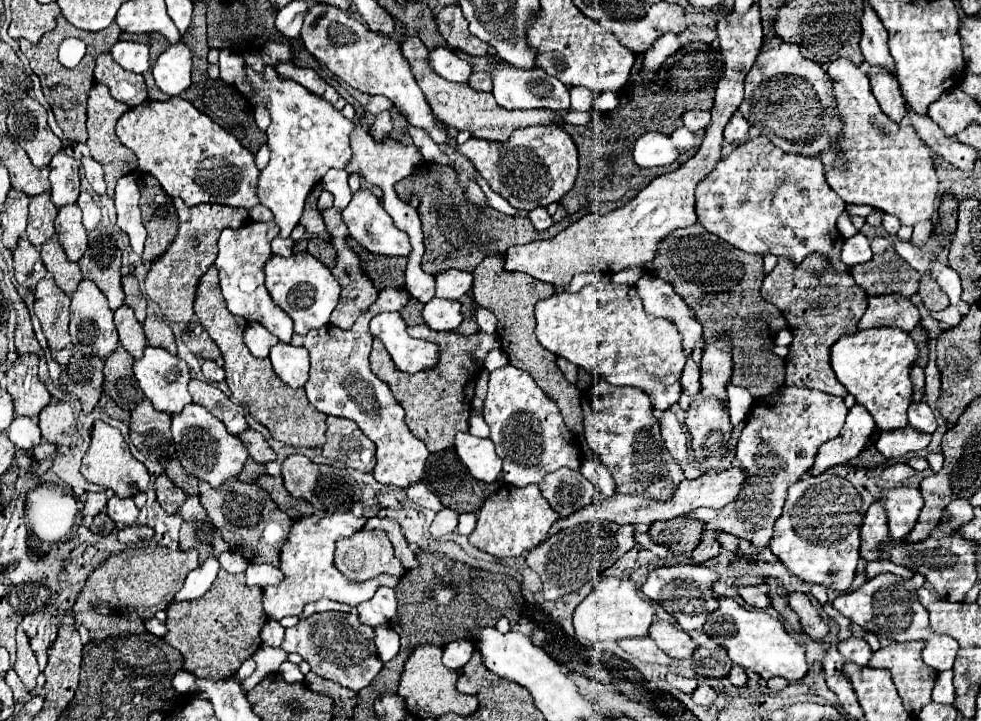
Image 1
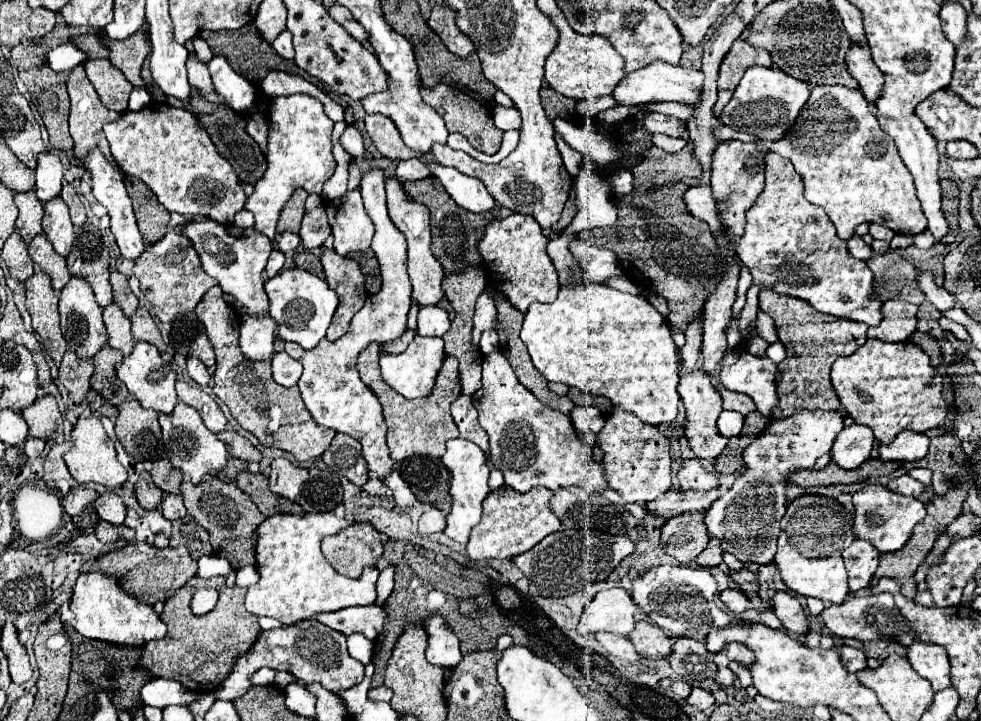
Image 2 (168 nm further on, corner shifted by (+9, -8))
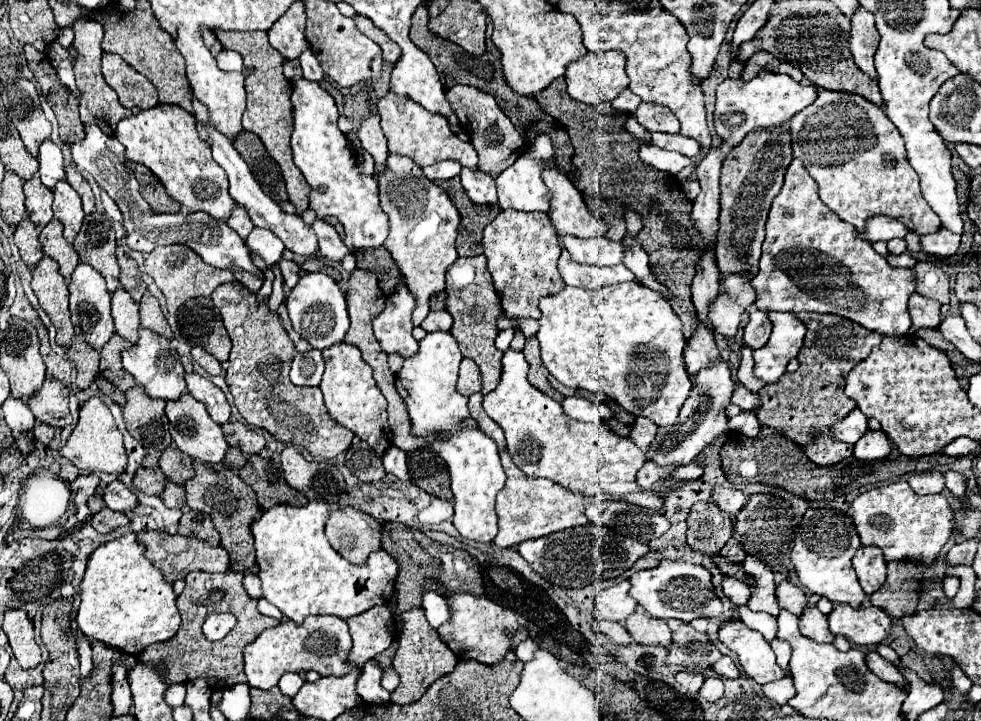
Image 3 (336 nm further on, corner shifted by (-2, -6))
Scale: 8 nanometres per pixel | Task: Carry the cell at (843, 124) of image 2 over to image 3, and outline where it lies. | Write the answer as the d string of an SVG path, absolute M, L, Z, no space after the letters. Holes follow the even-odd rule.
M821 90L817 100L809 104L803 112L791 118L791 138L793 138L793 156L803 160L809 174L819 184L821 200L845 222L855 228L863 228L867 216L885 214L903 222L915 234L929 234L941 228L939 216L929 208L919 190L917 172L911 168L905 156L905 142L899 136L899 130L885 116L883 108L871 104L869 100L835 90Z

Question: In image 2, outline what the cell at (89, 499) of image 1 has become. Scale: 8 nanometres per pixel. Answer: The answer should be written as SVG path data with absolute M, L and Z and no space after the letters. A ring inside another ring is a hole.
M72 488L64 498L62 498L62 506L70 516L78 516L88 504L92 504L98 498L98 494L90 488Z

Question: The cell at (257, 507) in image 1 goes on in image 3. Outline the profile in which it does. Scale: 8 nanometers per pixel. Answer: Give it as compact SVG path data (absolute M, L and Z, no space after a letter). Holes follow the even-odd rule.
M199 460L193 462L193 470L195 476L183 484L187 490L187 506L191 510L207 512L213 518L215 528L221 534L221 546L227 548L227 552L231 552L233 572L243 572L251 568L255 564L255 548L253 548L253 536L249 526L251 520L255 520L255 516L259 516L261 512L255 500L255 492L239 478L237 470L229 470L229 468L213 470L211 466Z

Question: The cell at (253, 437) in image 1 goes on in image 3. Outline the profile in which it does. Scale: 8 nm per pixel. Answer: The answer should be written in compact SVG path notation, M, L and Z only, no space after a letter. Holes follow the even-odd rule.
M227 422L221 428L227 444L239 448L243 454L259 454L265 446L265 438L241 422Z

